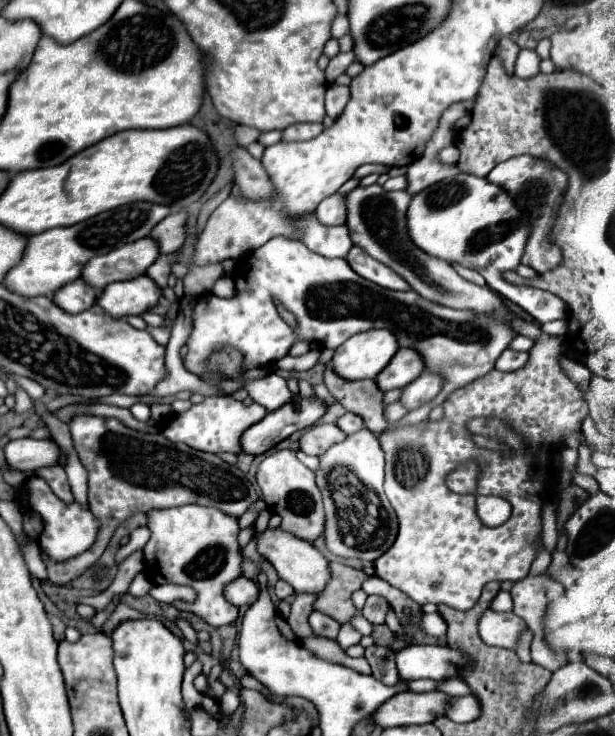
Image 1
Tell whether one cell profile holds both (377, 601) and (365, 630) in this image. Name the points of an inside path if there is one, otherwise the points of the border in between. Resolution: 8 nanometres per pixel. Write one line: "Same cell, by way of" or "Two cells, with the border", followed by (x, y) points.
Two cells, with the border (361, 613), (362, 616), (364, 616), (364, 618), (368, 620), (368, 622), (371, 622), (374, 625)

